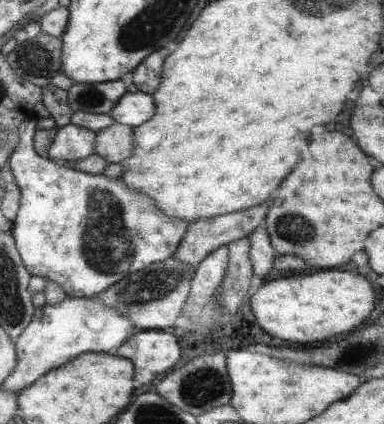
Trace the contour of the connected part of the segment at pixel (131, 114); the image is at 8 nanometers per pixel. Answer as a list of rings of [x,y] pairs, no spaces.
[[[136,91],[124,93],[109,112],[114,123],[128,127],[140,126],[154,112],[149,94]]]

